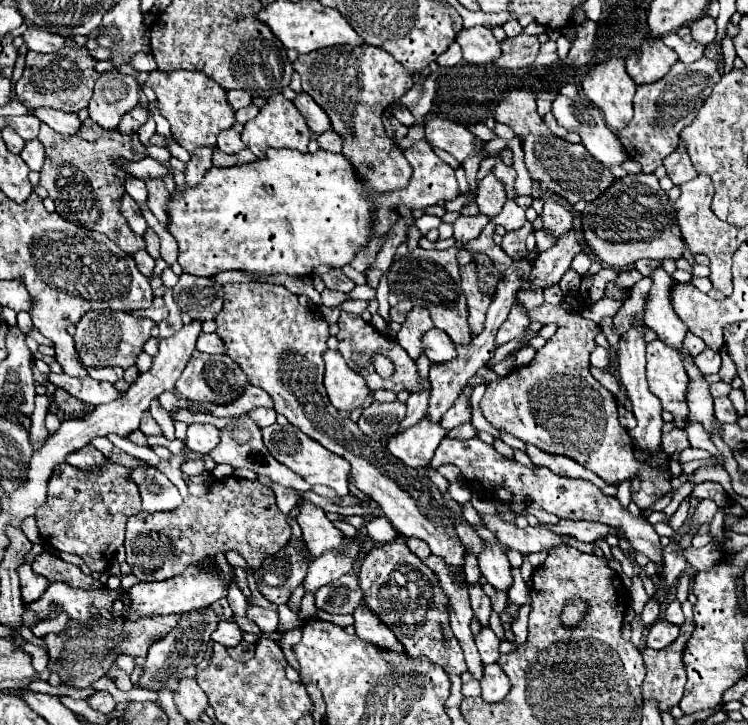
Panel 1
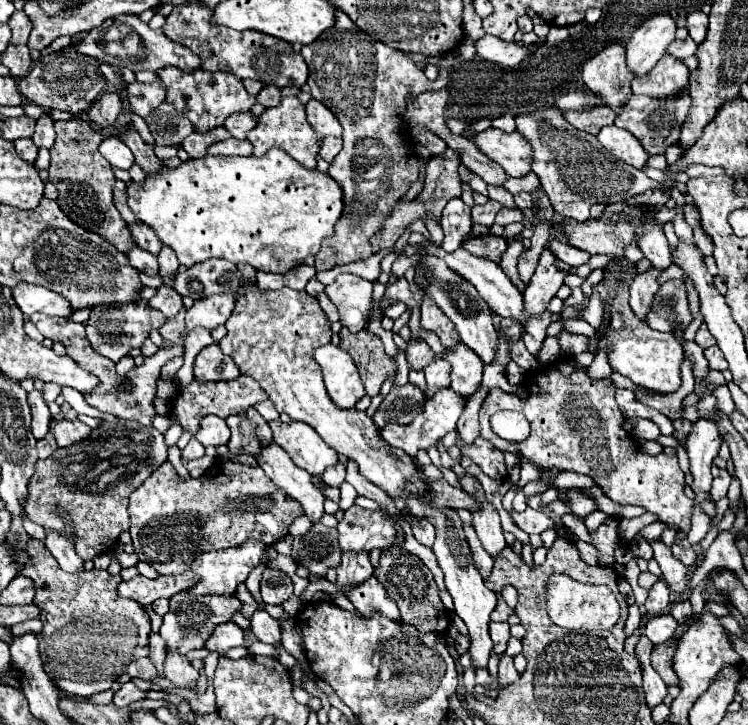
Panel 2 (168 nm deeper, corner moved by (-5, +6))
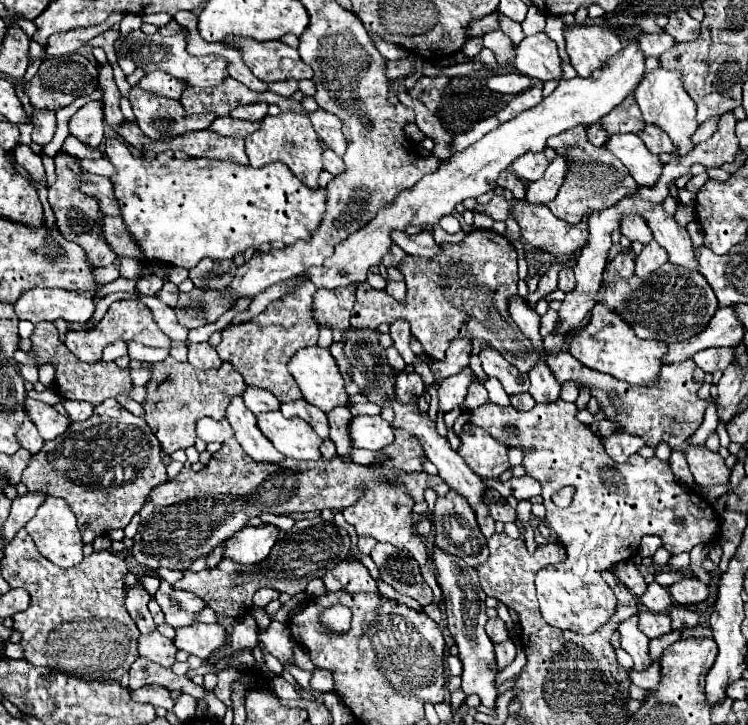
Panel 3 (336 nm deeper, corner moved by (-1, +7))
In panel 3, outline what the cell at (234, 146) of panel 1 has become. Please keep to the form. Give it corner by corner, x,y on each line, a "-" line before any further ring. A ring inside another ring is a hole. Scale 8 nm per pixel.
253,103
253,105
243,105
231,111
231,117
243,119
243,121
261,121
267,115
267,105
265,103

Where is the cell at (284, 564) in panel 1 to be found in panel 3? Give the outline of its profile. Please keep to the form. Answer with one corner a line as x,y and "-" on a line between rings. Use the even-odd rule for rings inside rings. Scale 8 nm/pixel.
261,587
255,595
253,595
253,603
257,605
257,607
265,607
269,601
273,601
273,599
279,599
279,591
277,589
271,589
271,587

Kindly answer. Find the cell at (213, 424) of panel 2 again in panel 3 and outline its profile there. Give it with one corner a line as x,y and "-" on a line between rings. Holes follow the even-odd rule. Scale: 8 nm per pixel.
201,419
197,421
197,435
199,439
203,439
205,443
209,441
219,441
219,443
225,443
227,439
233,437
233,429
229,425
227,419
221,419
221,421
215,421
215,419

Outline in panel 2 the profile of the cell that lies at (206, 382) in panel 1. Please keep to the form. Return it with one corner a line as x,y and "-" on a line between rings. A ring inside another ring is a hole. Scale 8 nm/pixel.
211,344
203,348
195,358
195,378
199,382
219,382
233,380
239,376
239,370
233,358
225,356
219,344

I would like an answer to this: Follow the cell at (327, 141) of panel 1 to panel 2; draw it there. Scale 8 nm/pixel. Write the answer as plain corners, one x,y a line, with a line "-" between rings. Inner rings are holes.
327,136
327,138
321,142
321,152
319,152
319,156
321,156
325,162
331,164
331,162
335,160
335,156
339,154
341,146
343,146
343,140
341,140
341,138

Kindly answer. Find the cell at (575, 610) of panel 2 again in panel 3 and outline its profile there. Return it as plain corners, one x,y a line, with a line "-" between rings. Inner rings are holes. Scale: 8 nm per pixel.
557,399
551,403
537,403
531,411
517,411
511,405
501,407
495,403
489,403
489,405
485,403
471,411
469,421
473,425
479,425
481,429
485,429
487,433
491,433
495,437
495,441
507,445
509,449
511,447
521,449
523,451
523,467
525,467
527,475
531,475
533,479
537,479
541,483
541,487
543,487
541,495
545,499
543,505
547,507
547,515
545,515
547,525
549,525
549,529
553,529
557,533
557,537
561,539
561,543
567,551
567,561
563,561
561,565
543,567
537,573
535,585
537,585
537,599
539,599
541,615
551,627
589,635
589,633
595,633
599,627
603,627
609,621
609,617
613,617
613,613
617,611
615,593
611,591
609,585
605,585
605,581
601,577
603,571
611,569
617,561
631,559
637,553
639,541
643,535
659,535
663,541
663,547
671,555
691,551
699,543
703,543
703,545
711,543
719,531
719,517
705,499
701,499
695,491
685,489
681,483
675,481
669,461
661,461
659,457
643,459
639,453
635,453
625,463
615,463
605,453
603,439
597,433
593,433
587,423
581,423
577,419
577,413
579,413
579,407
575,403
567,403
563,399
-
505,425
515,425
517,435
503,433
501,429
-
563,487
575,489
573,501
567,509
559,509
551,499

